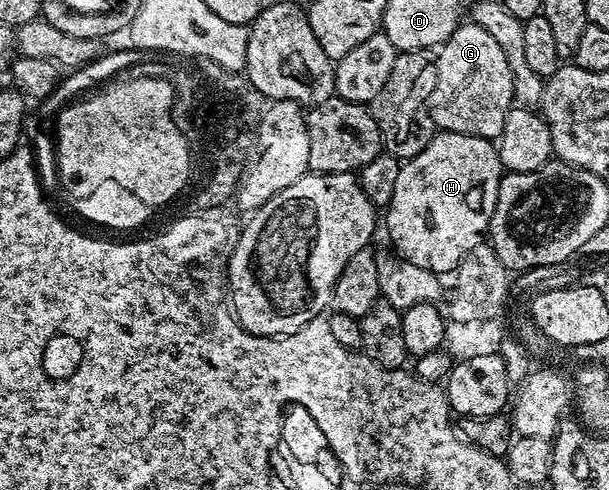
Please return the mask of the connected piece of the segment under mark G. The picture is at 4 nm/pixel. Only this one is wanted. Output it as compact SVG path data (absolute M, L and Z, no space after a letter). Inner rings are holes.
M464 21L459 28L438 48L437 81L429 100L429 118L433 120L440 132L452 131L462 135L476 135L482 139L498 140L501 129L505 129L505 117L510 113L515 98L513 85L515 78L509 69L509 61L505 61L505 53L501 53L501 45L485 33L476 23Z

